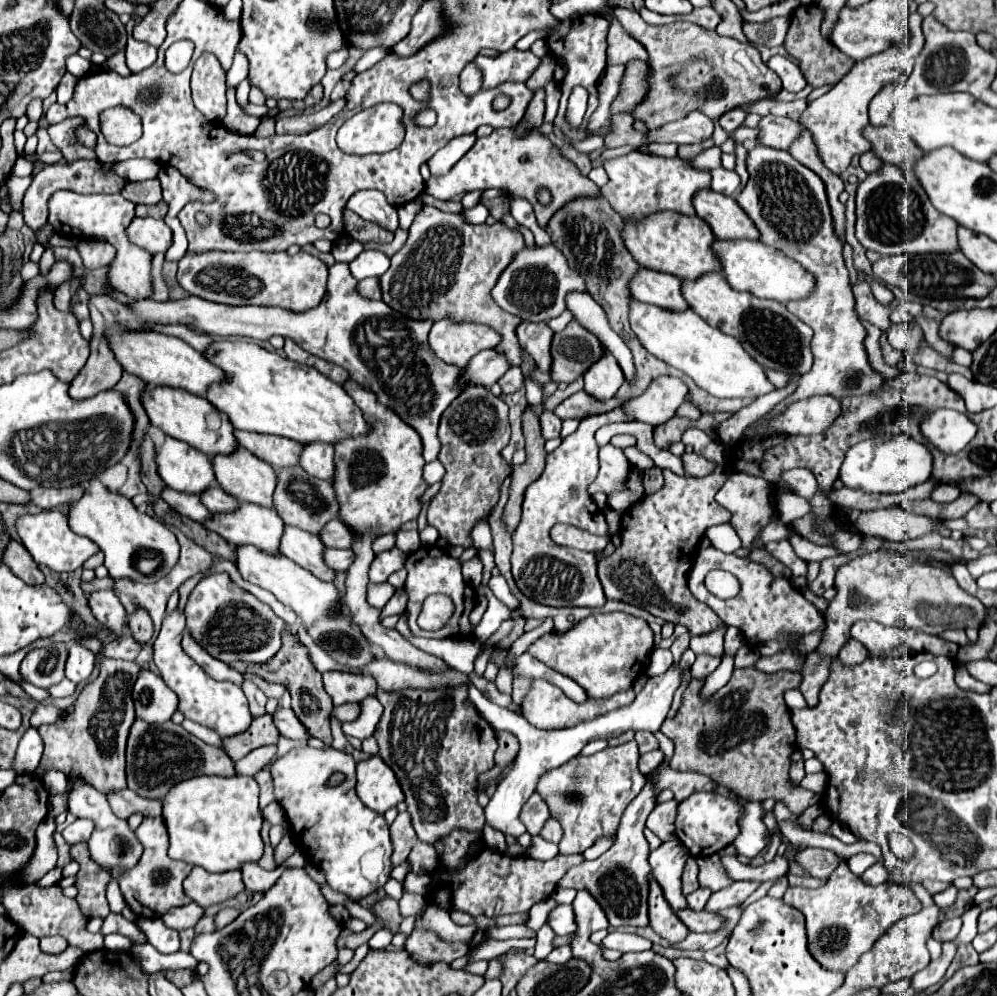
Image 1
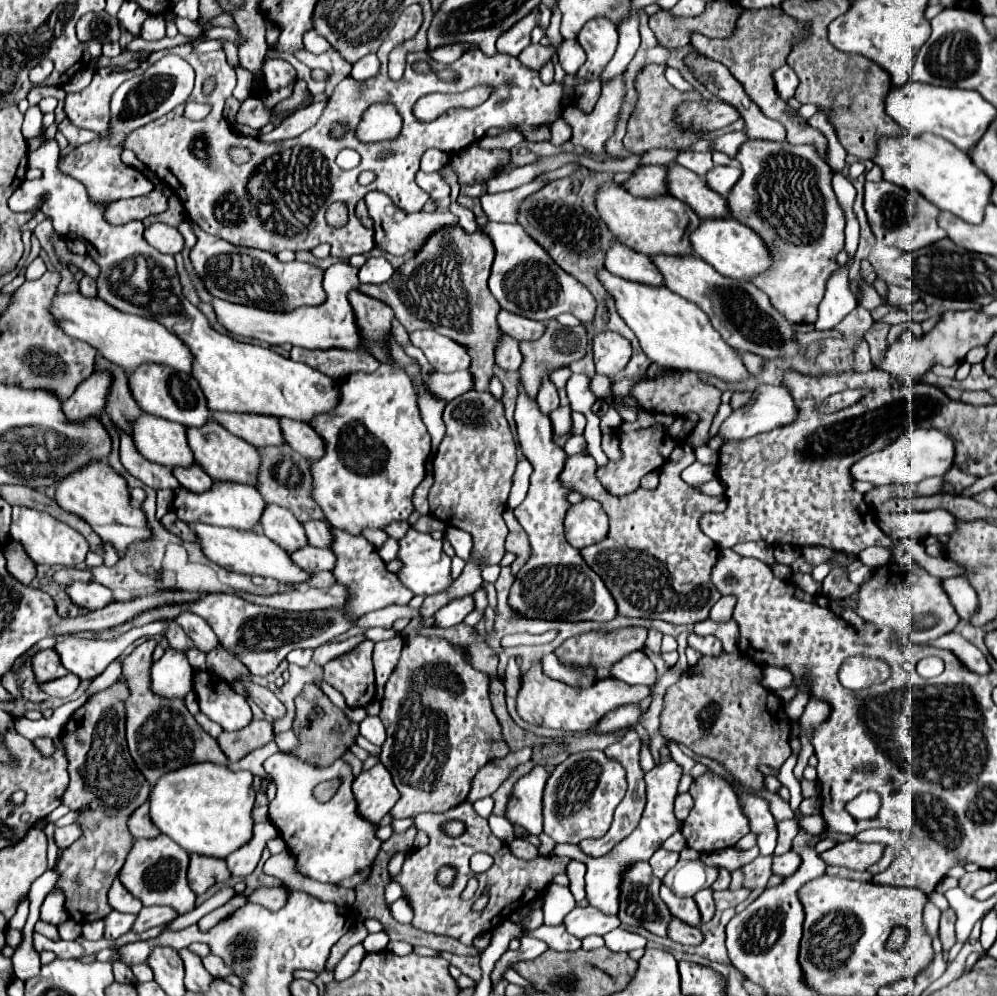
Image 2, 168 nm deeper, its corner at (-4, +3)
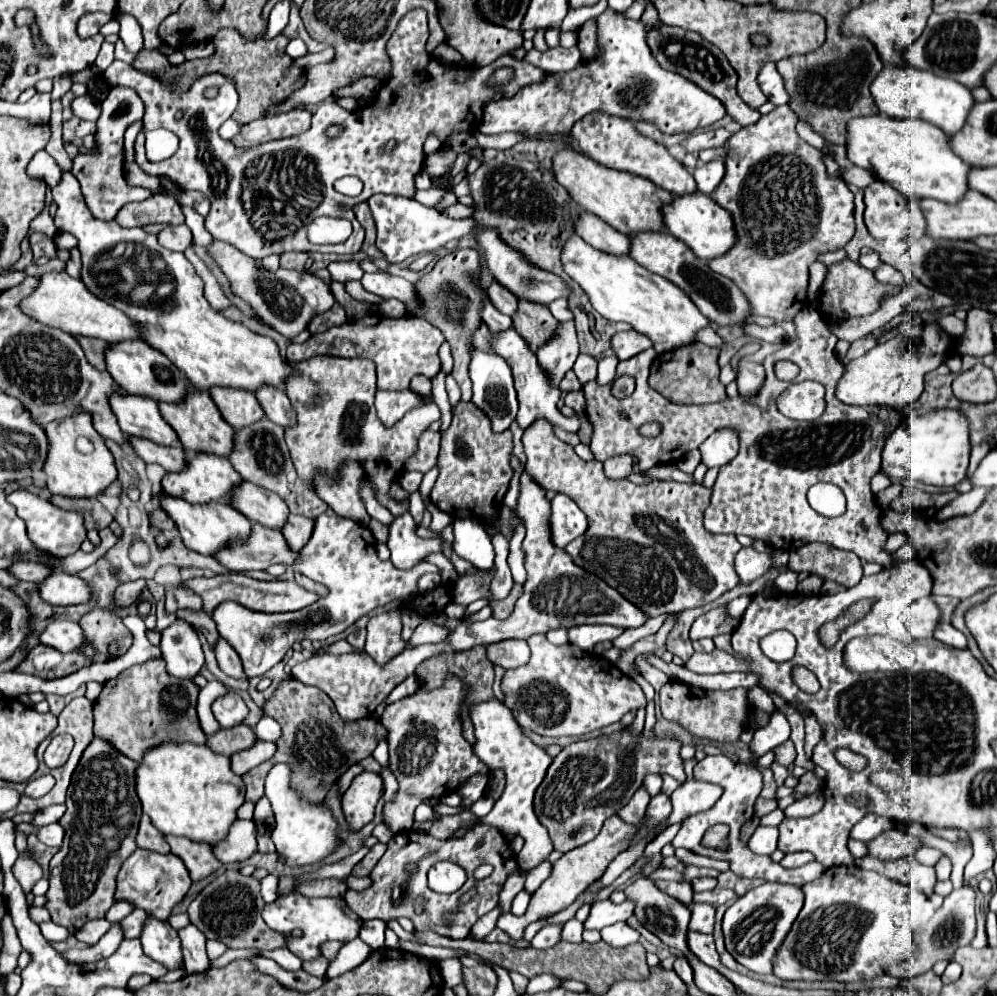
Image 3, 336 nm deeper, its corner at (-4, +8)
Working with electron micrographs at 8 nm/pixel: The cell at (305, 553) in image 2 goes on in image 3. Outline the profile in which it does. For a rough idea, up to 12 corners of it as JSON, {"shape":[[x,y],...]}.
{"shape":[[252,527],[244,545],[216,553],[232,571],[296,563],[282,533]]}

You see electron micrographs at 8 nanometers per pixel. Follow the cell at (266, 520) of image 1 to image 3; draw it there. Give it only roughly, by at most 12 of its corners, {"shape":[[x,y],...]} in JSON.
{"shape":[[188,453],[162,489],[192,505],[228,501],[242,477],[226,457]]}

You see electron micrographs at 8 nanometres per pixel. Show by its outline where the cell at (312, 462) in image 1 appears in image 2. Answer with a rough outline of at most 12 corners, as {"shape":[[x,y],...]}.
{"shape":[[278,418],[286,444],[306,460],[324,454],[322,438],[310,424]]}

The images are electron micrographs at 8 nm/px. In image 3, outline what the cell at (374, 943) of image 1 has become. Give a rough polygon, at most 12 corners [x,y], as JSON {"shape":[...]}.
{"shape":[[364,921],[360,939],[372,949],[384,947],[386,923]]}

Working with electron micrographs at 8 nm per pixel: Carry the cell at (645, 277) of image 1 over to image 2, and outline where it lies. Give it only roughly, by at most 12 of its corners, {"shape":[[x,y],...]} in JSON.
{"shape":[[610,242],[604,268],[612,274],[662,286],[650,256]]}

